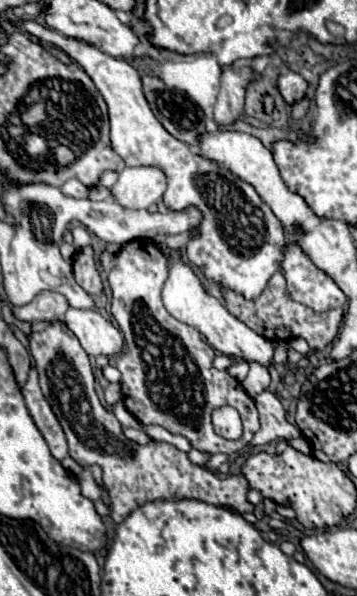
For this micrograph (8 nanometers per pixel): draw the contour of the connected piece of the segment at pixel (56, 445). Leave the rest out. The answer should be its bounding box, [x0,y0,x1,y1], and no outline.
[22,368,68,460]

